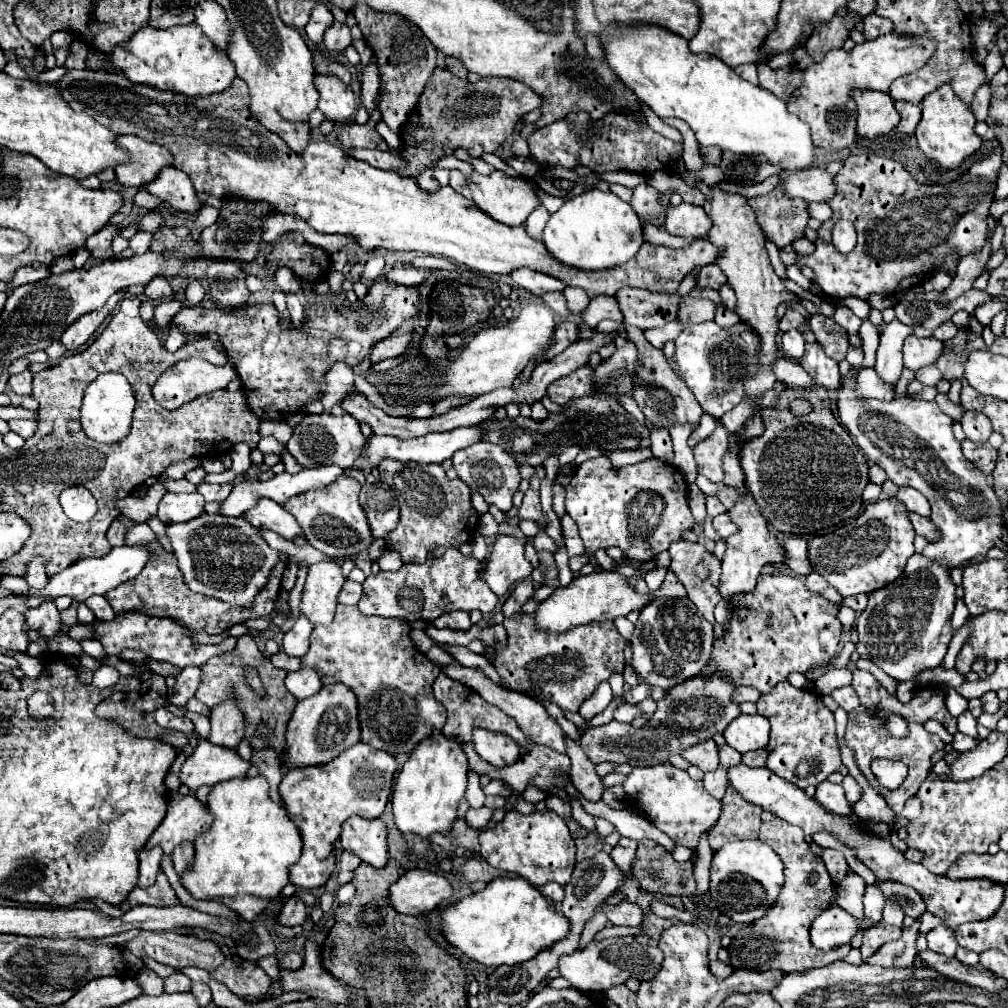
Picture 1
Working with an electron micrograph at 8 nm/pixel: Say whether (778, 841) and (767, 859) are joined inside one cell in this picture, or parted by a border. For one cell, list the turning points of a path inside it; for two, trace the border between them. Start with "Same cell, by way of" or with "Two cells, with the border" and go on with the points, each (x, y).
Two cells, with the border (766, 914), (768, 910), (772, 909), (772, 906), (776, 905), (776, 900), (779, 898), (782, 886), (784, 886), (784, 863), (770, 846), (758, 839)

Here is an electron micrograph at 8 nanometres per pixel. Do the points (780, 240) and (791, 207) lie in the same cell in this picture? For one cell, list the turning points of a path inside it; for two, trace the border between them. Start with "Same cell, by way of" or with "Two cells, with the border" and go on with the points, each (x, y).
Same cell, by way of (782, 240)

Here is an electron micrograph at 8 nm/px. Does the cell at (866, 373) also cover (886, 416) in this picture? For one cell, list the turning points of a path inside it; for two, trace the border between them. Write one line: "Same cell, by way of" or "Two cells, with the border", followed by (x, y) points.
Two cells, with the border (859, 369), (859, 372), (857, 373), (857, 382), (855, 387), (855, 397), (857, 397), (857, 399), (878, 399), (881, 401), (892, 401), (893, 399)

